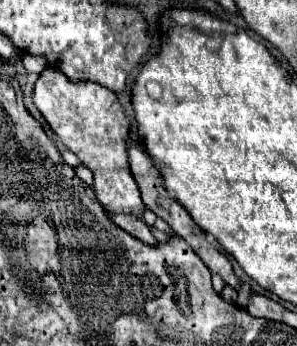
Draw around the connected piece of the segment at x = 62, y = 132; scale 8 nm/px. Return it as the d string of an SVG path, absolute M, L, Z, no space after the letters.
M49 66L34 86L34 106L40 110L50 130L62 140L62 144L72 150L86 168L94 174L94 192L98 202L110 214L128 214L136 218L144 218L146 206L140 200L138 186L128 168L126 156L126 134L128 134L128 118L116 98L116 94L96 82L88 80L70 80L58 70Z

